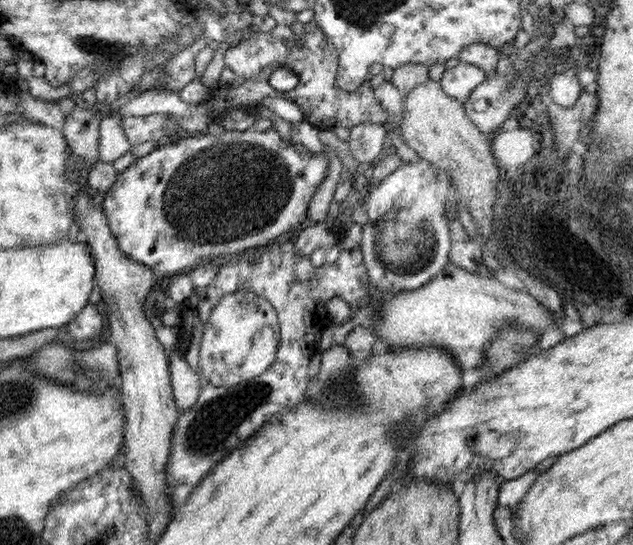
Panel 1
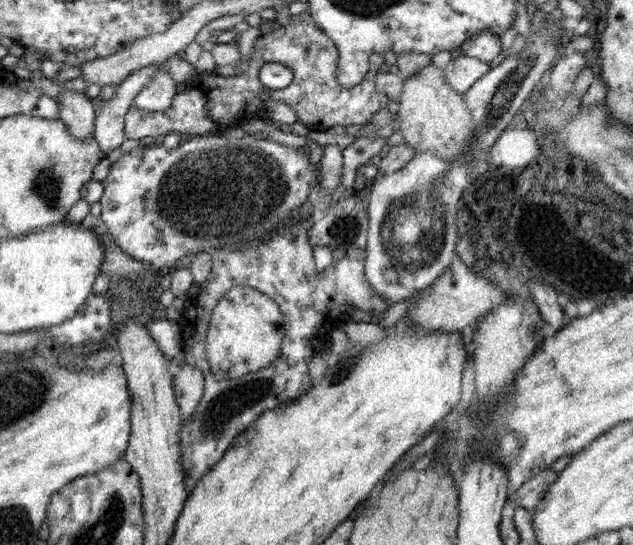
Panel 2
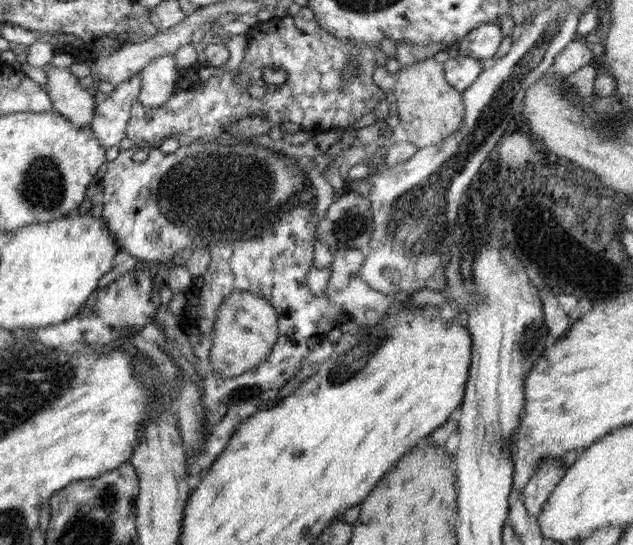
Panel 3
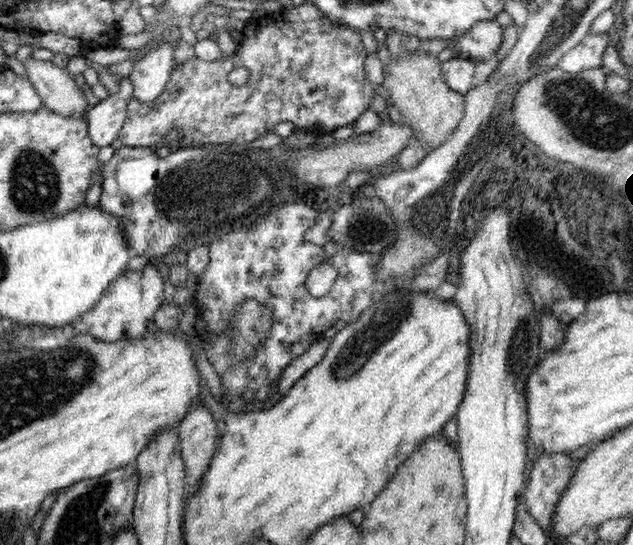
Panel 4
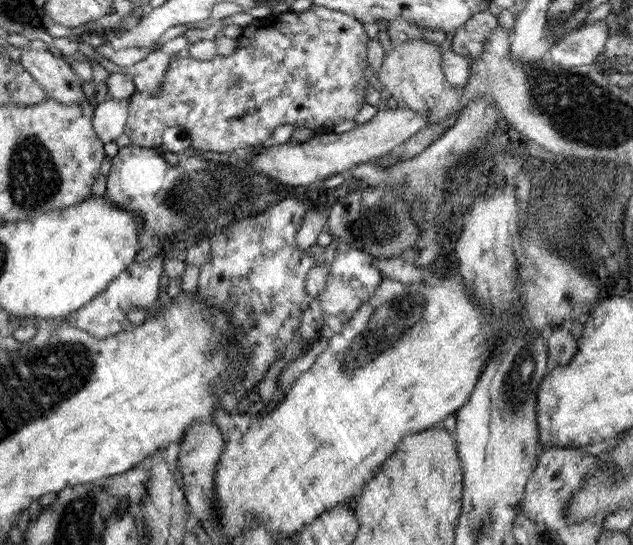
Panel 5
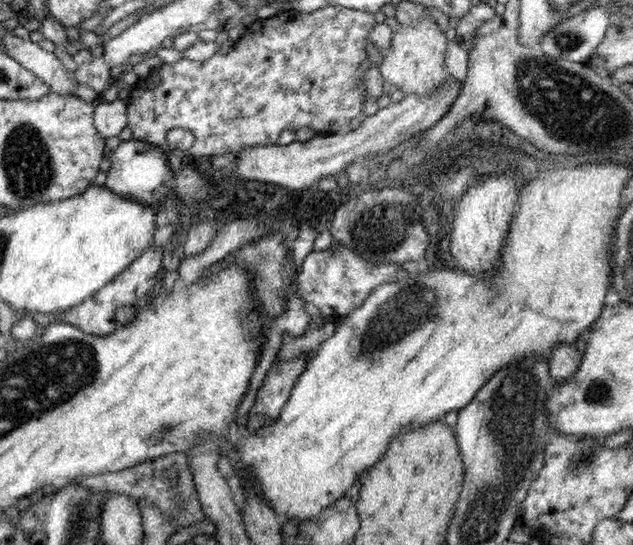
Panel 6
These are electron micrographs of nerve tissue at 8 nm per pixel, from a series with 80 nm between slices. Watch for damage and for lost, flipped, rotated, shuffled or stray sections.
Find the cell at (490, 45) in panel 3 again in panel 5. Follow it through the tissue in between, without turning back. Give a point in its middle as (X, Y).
(468, 41)

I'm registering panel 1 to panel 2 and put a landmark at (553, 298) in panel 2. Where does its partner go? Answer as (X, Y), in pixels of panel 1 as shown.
(560, 308)

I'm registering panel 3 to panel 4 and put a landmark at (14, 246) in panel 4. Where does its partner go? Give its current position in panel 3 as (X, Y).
(13, 244)

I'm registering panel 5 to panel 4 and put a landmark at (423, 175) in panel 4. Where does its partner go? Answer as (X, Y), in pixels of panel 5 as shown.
(416, 167)

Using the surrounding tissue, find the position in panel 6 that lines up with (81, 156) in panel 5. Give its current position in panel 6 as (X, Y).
(81, 152)

